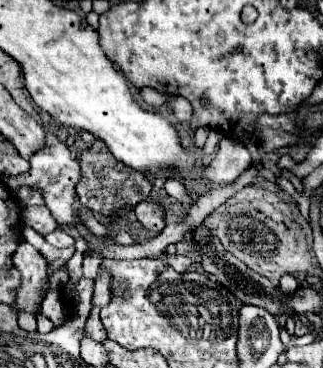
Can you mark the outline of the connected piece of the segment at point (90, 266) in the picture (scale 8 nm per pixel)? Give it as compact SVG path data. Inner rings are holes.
M90 243L87 244L87 248L84 254L82 269L83 269L83 276L82 278L85 279L95 279L98 273L98 268L101 262L101 258L96 255L88 255L91 251L93 246Z

